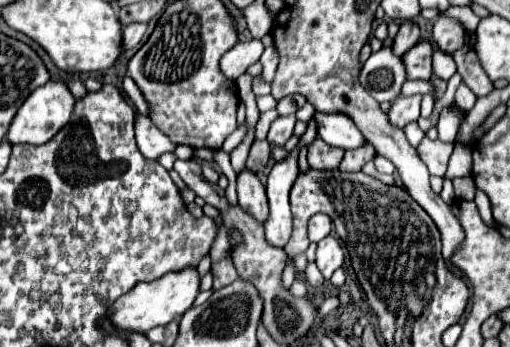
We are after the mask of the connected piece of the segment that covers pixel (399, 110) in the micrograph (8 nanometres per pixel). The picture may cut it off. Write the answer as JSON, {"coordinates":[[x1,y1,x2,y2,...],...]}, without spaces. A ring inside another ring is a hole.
{"coordinates":[[422,94,400,96,388,112,388,118,392,120,392,124,396,124,398,128,404,128,406,124,418,120,420,118,420,100,422,100]]}

